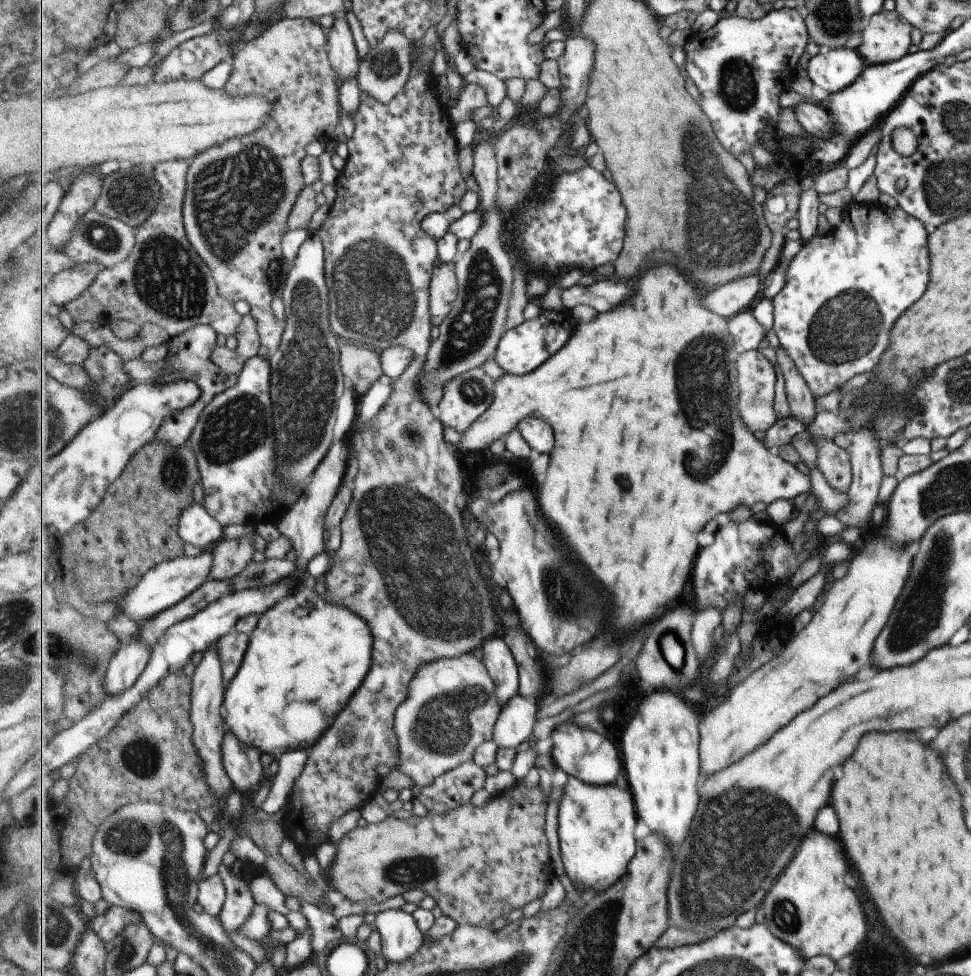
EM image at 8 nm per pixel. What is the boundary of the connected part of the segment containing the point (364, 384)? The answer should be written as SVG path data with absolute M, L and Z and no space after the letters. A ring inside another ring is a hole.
M342 340L339 344L341 372L353 387L353 392L364 395L371 385L383 374L381 354L372 348L358 346Z

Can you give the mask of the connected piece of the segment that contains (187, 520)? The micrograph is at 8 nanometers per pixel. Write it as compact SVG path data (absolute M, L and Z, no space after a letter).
M193 502L183 510L179 534L185 543L203 551L212 551L226 537L226 528L207 512L205 506Z

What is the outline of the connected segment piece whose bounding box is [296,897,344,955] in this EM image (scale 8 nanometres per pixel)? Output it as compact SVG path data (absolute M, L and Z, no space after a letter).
M296 897L300 905L299 912L306 919L308 928L313 932L313 952L328 955L331 949L344 940L340 928L340 920L332 912L317 908L316 904L307 902L305 898Z

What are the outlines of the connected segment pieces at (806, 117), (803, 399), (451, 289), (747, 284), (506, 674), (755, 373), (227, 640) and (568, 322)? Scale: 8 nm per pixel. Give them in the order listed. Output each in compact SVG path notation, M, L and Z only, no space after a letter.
M799 102L794 107L799 126L805 130L805 133L821 140L827 140L833 136L831 130L831 118L827 110L810 102Z
M783 346L776 350L776 357L786 382L786 396L788 397L791 415L799 420L799 424L803 424L805 432L810 435L808 427L815 418L814 398L811 396L809 388L805 386L803 378L799 376L799 368Z
M439 263L430 283L430 312L432 325L440 327L450 316L458 298L458 276L455 263Z
M757 274L729 282L705 296L705 306L723 318L750 310L757 301L761 278Z
M501 636L485 644L485 662L491 670L491 678L495 678L499 704L505 708L505 704L520 693L520 674L515 656Z
M758 350L741 352L737 356L737 372L739 372L739 412L741 418L751 432L768 432L779 420L773 410L775 400L775 382L777 370L775 366Z
M235 631L223 636L216 645L226 684L229 684L237 676L248 650L249 640L250 636L246 633Z
M540 308L535 319L524 321L502 336L494 360L505 373L521 376L534 373L539 366L550 361L559 350L565 348L575 332L576 325L578 322L573 318L572 310L563 308L561 311L549 311Z

